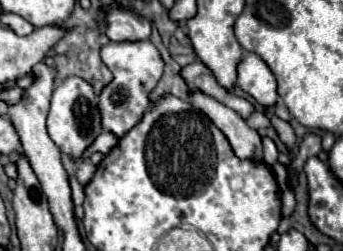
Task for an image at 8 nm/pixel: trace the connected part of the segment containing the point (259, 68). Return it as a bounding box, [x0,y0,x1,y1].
[236,52,278,112]

